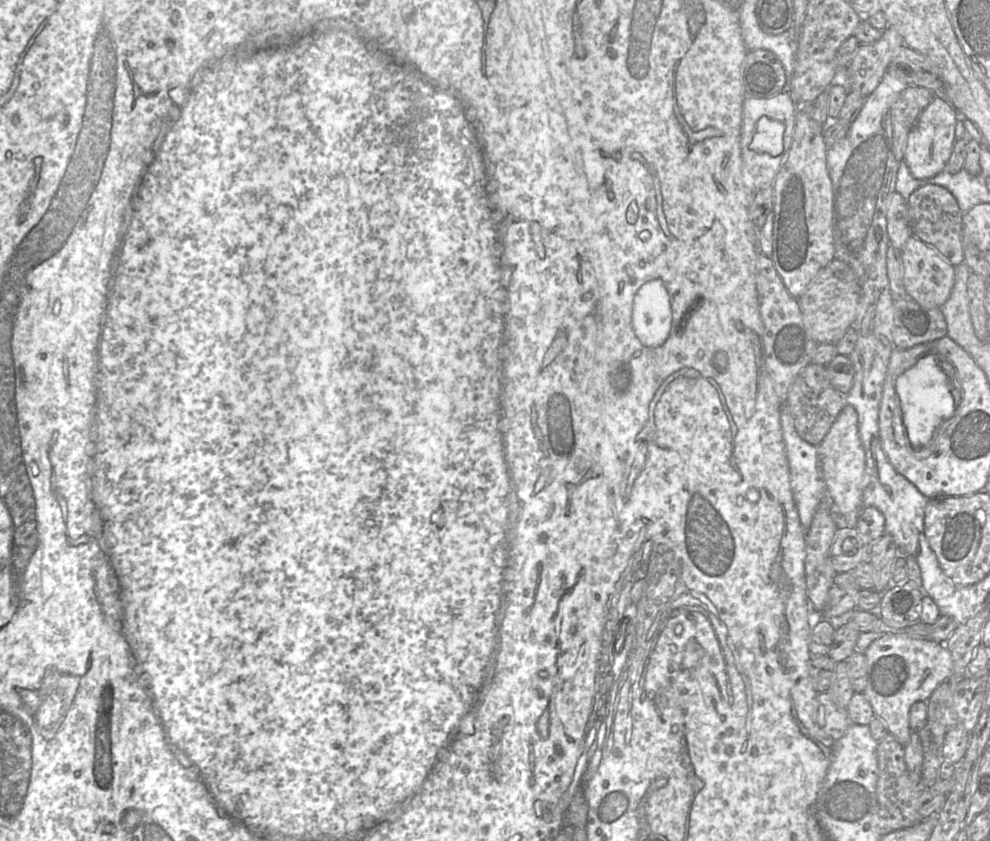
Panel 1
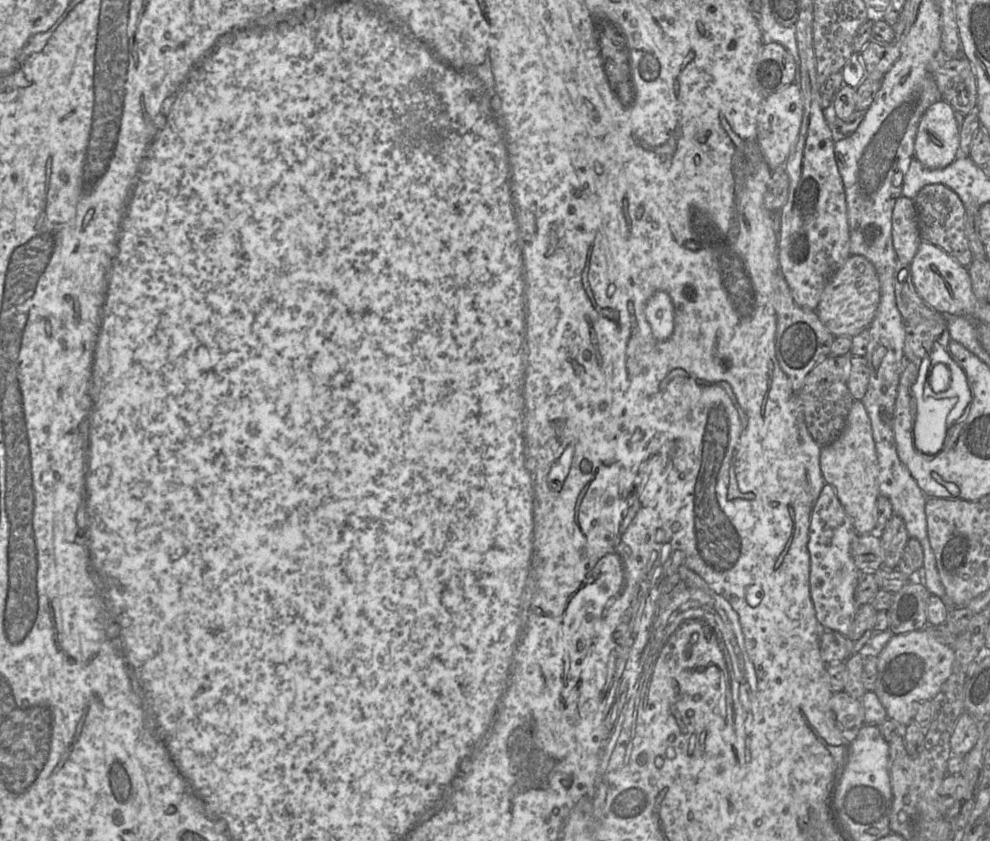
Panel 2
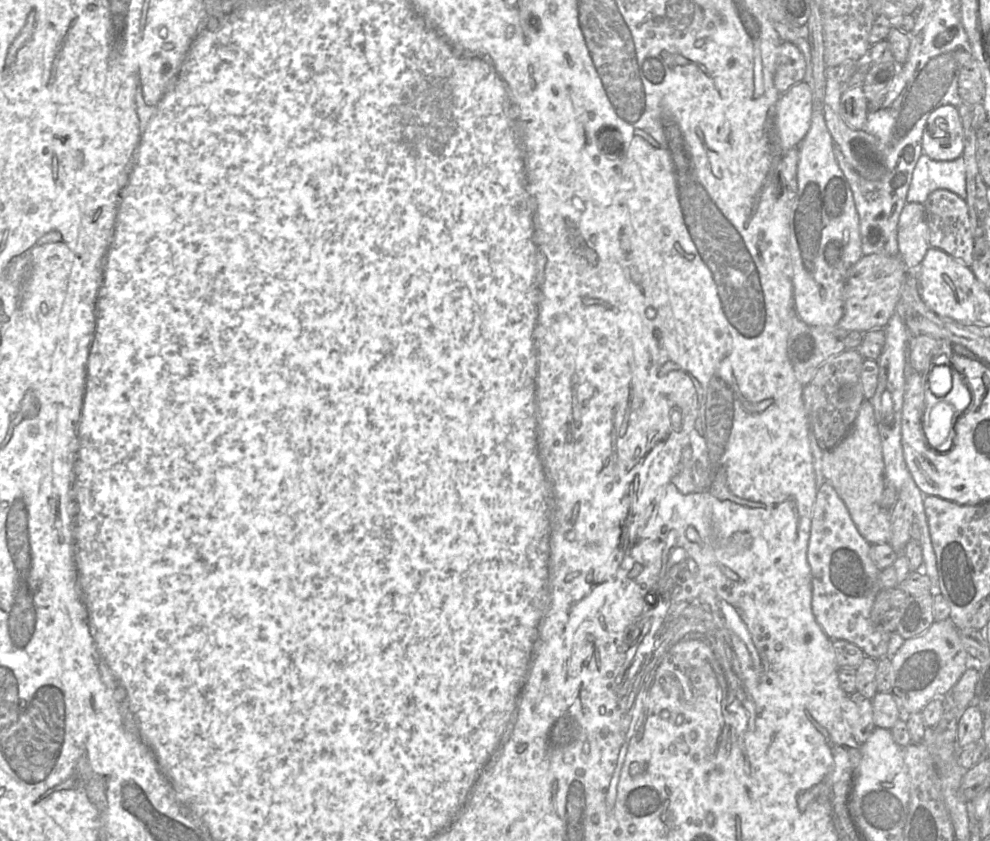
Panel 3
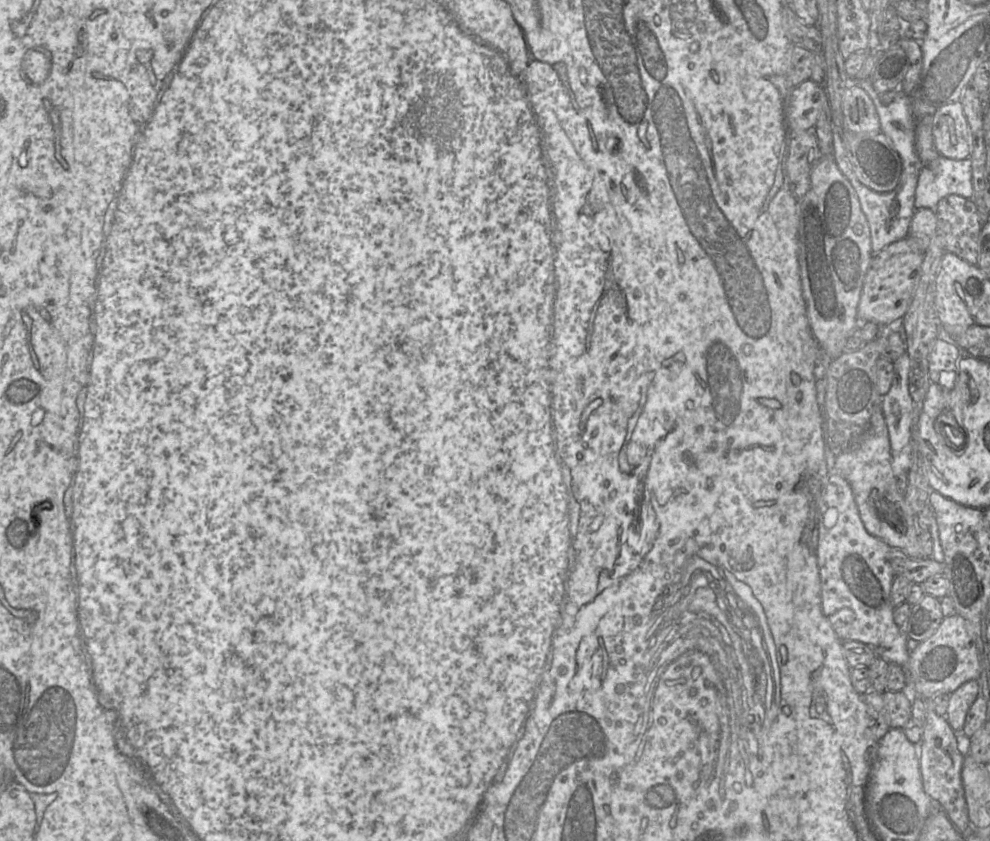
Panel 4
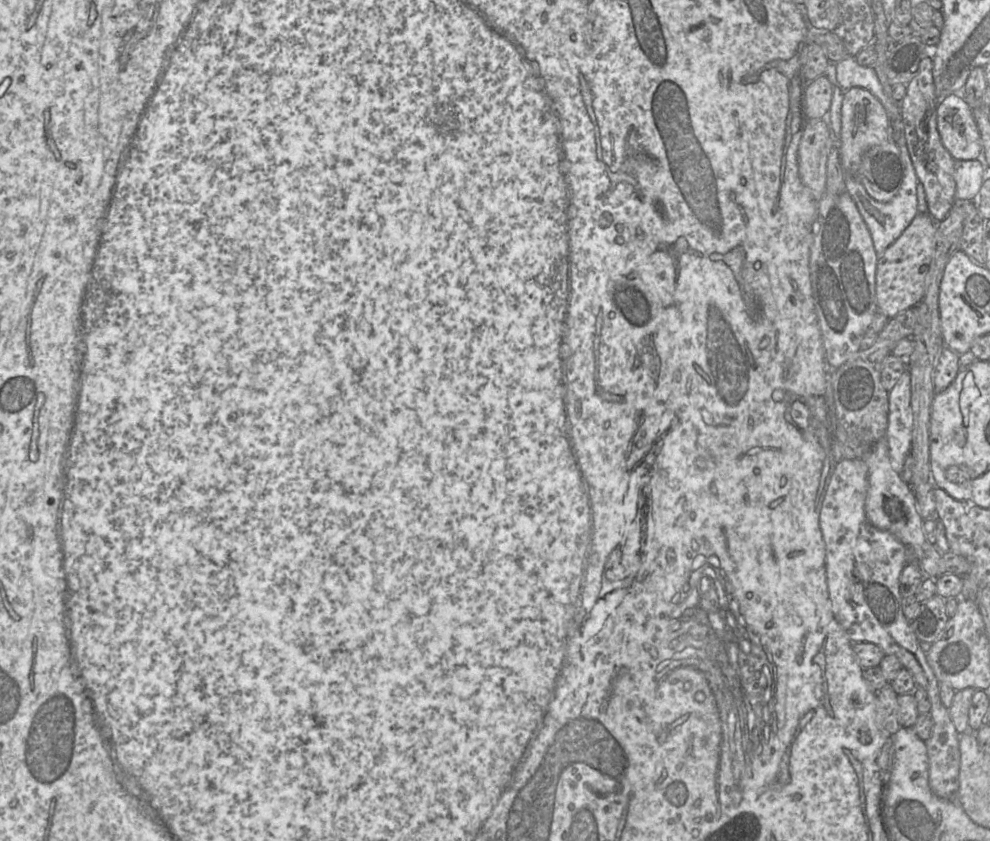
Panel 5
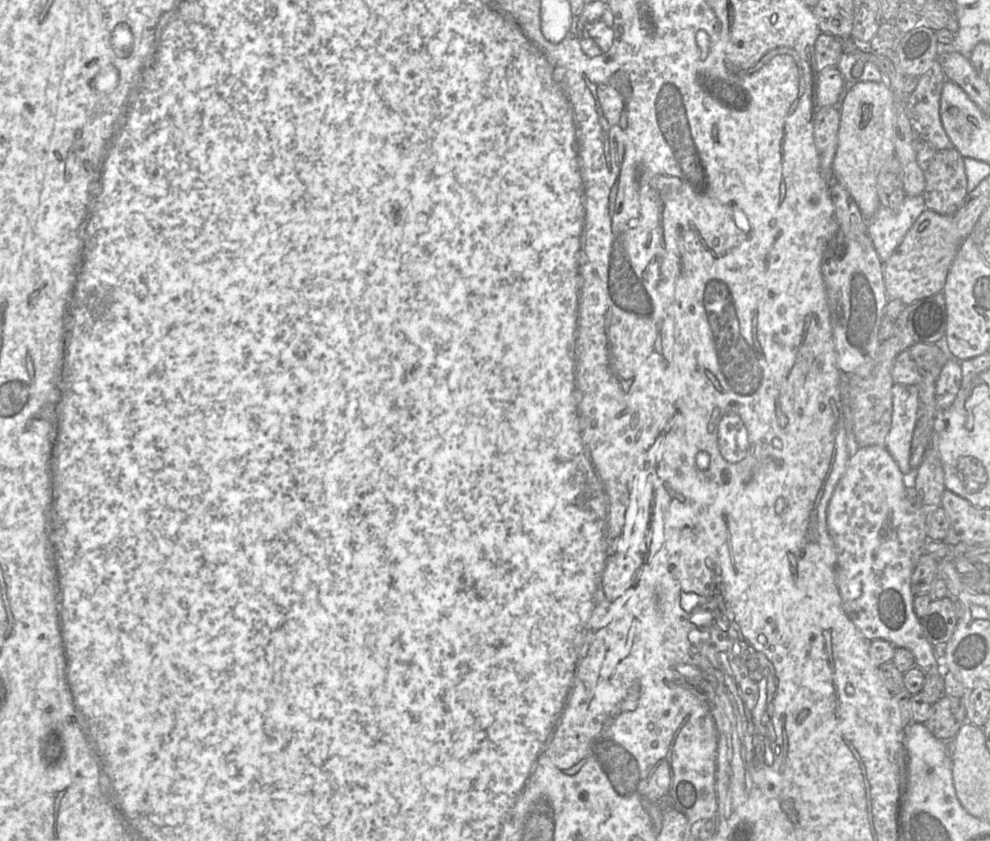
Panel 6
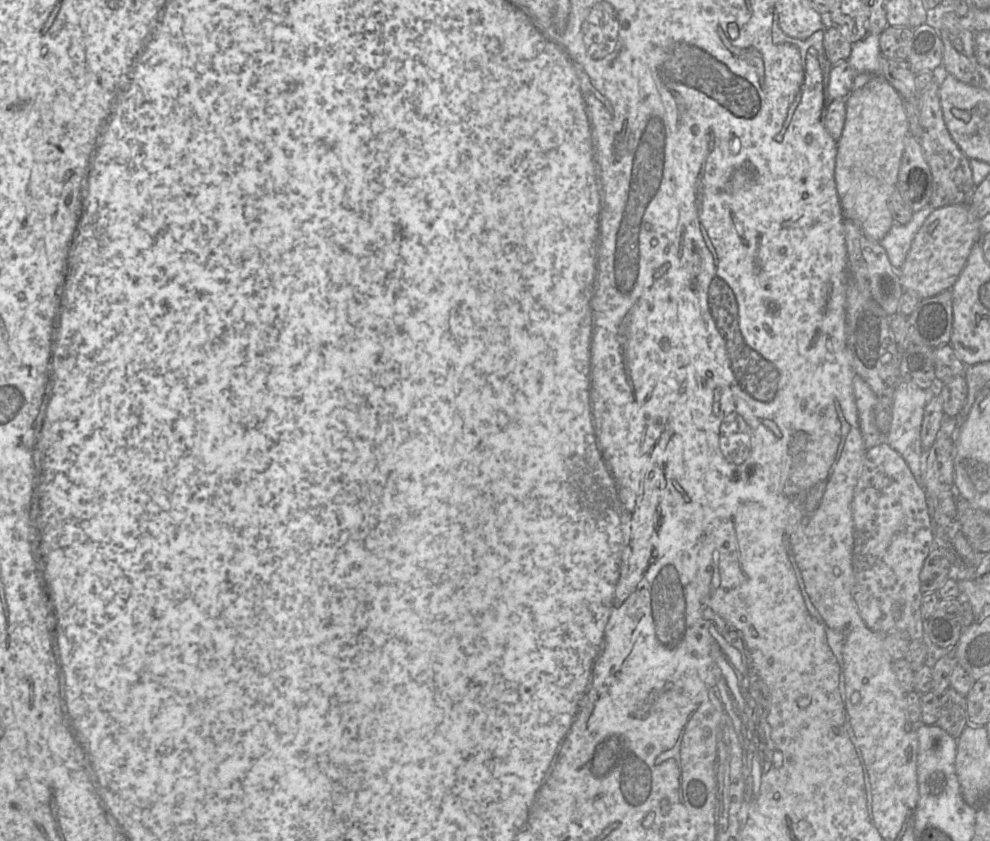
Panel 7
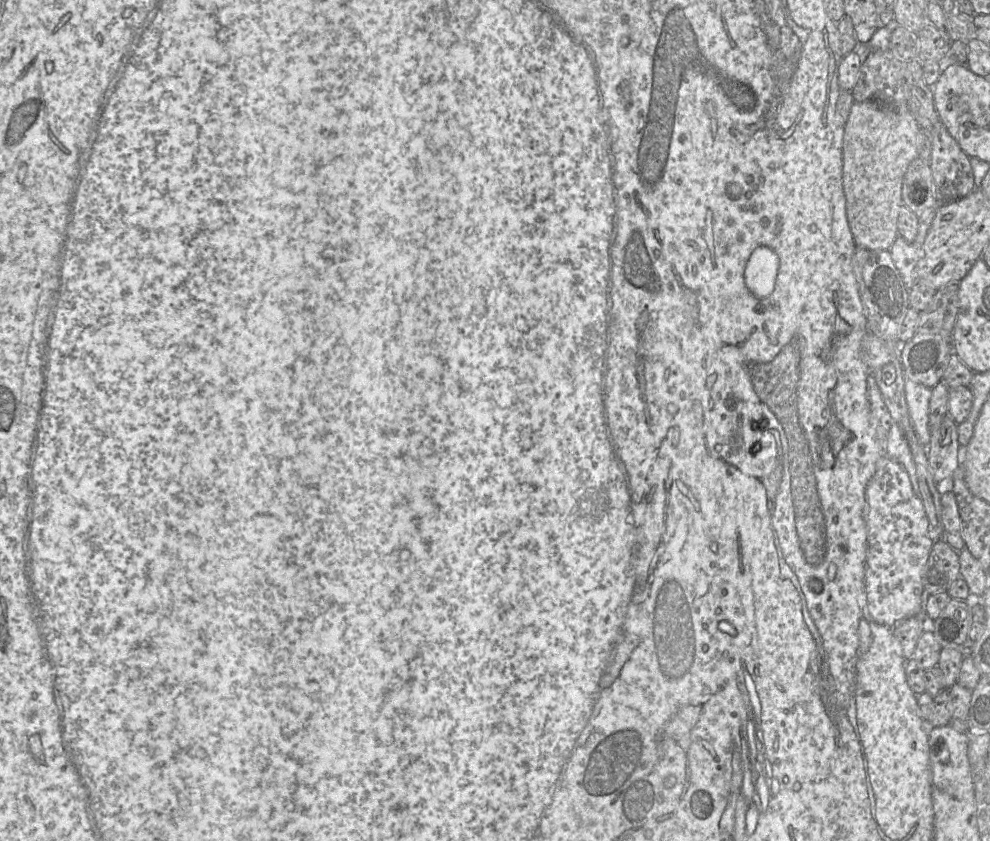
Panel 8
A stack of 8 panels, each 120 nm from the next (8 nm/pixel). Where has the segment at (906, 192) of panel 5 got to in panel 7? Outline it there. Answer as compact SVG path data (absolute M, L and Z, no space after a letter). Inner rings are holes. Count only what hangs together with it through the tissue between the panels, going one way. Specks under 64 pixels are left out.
M927 204L919 211L913 213L911 220L907 224L893 223L890 230L879 242L885 249L890 263L896 271L904 263L915 234L933 211L934 208Z

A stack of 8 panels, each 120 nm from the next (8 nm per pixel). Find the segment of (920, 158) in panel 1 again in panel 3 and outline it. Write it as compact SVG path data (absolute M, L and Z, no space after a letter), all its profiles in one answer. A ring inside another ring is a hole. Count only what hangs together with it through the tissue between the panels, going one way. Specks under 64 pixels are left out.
M942 105L929 115L922 135L922 149L933 160L950 161L962 156L964 130L957 107Z

